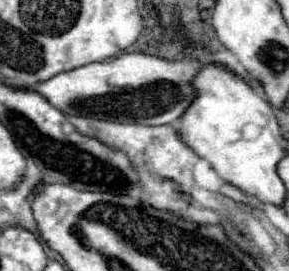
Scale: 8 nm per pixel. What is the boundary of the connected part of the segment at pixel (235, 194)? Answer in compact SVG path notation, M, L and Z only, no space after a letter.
M225 184L225 186L221 188L221 194L227 196L227 198L231 198L231 200L235 200L237 204L245 204L245 206L251 204L249 198L247 198L239 188L235 188L235 186L231 186L231 184Z

